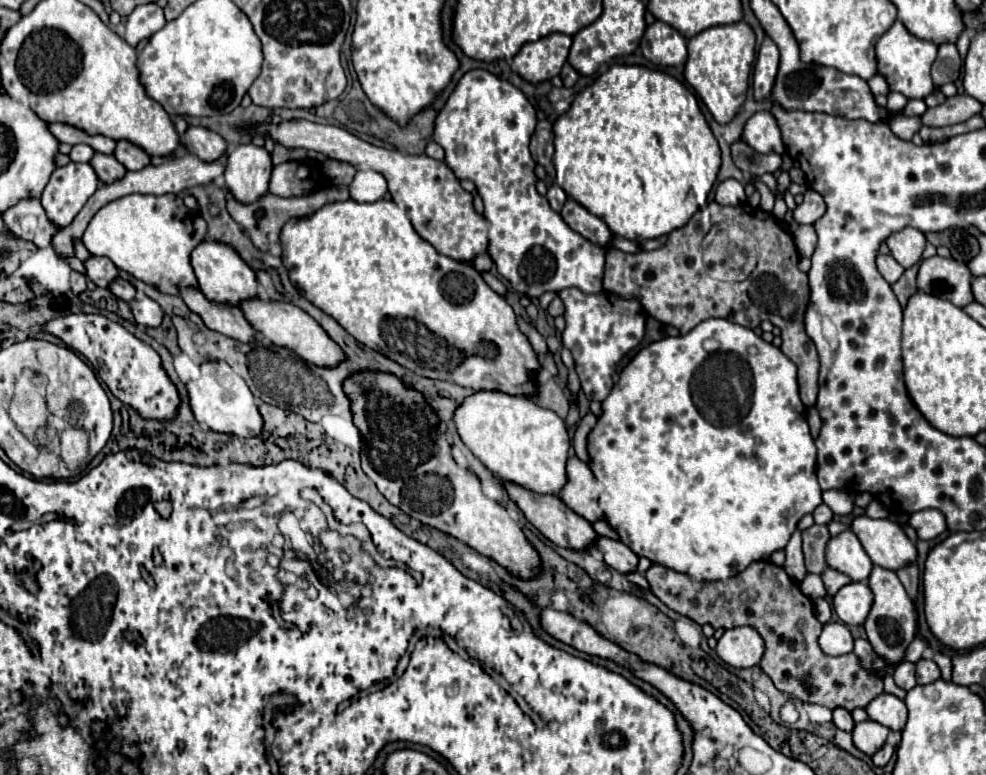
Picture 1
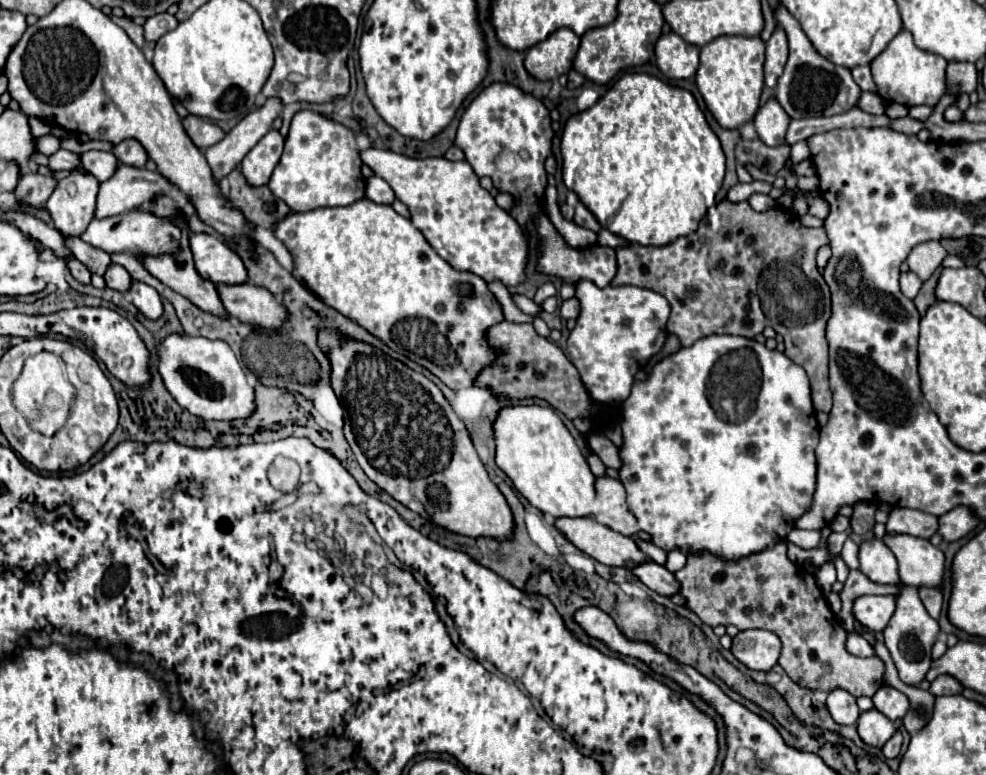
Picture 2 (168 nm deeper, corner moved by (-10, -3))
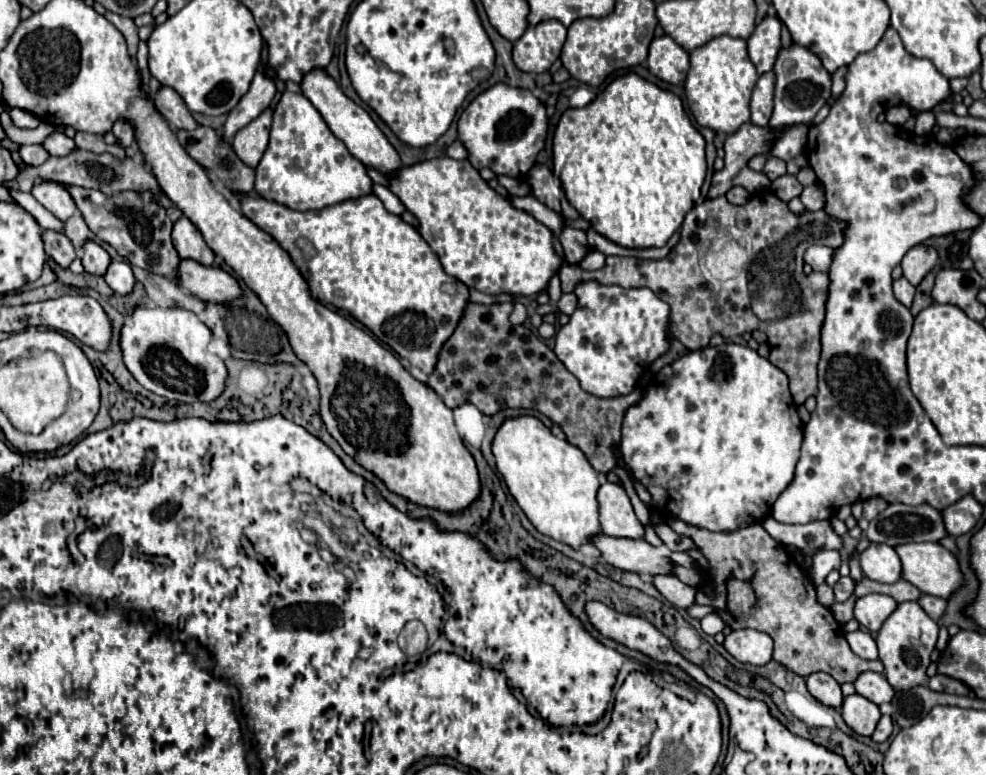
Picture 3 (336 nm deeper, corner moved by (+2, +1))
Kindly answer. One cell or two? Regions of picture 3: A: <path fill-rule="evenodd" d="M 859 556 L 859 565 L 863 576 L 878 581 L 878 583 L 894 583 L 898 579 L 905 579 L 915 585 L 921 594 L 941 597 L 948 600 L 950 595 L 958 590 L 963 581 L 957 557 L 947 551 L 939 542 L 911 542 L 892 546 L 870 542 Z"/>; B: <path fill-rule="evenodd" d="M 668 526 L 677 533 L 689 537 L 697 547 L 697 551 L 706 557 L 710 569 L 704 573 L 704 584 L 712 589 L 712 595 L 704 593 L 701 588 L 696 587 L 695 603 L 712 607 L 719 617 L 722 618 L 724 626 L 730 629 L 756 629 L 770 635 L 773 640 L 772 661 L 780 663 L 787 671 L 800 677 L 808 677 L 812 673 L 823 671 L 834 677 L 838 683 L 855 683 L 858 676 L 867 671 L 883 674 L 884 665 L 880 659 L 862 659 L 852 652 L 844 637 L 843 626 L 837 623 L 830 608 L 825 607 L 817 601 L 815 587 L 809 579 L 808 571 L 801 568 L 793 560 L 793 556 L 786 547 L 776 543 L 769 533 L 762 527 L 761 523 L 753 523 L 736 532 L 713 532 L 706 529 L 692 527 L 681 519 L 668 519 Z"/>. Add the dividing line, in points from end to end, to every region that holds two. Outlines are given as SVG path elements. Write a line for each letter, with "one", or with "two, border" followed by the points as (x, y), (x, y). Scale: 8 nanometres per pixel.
A: two, border (893, 548), (901, 564), (901, 577)
B: one

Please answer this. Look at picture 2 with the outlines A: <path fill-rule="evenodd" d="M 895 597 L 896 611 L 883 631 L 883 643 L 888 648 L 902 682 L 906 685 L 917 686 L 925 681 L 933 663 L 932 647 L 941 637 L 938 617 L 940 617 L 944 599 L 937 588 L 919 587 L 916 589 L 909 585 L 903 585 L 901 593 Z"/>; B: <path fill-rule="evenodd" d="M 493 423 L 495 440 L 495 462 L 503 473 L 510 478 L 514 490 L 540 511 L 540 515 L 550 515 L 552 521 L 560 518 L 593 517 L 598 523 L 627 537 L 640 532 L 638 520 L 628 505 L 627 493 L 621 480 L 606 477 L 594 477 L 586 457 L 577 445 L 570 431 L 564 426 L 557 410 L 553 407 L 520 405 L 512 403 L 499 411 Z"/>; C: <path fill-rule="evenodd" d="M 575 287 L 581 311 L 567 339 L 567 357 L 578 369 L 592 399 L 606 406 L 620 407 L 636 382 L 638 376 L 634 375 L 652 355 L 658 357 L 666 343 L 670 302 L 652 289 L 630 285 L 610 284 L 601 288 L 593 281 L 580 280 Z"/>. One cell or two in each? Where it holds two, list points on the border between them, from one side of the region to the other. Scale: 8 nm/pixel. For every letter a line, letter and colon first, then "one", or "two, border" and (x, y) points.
A: two, border (918, 589), (919, 599), (923, 607), (937, 620)
B: two, border (597, 478), (594, 484), (596, 501), (593, 507), (593, 516)
C: one

